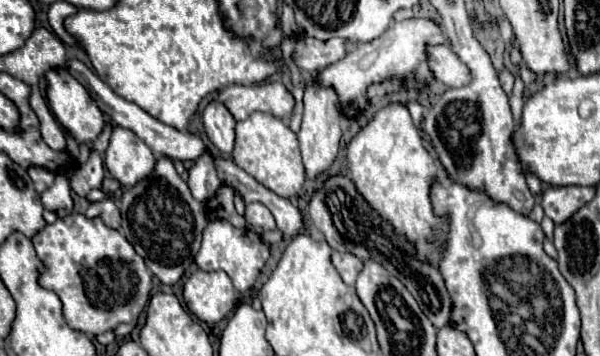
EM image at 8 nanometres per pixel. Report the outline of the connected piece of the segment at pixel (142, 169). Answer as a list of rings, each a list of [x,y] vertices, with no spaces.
[[[119,125],[113,127],[113,135],[105,151],[105,165],[121,185],[137,185],[137,181],[143,181],[153,173],[155,163],[157,159],[153,151],[133,131]]]

